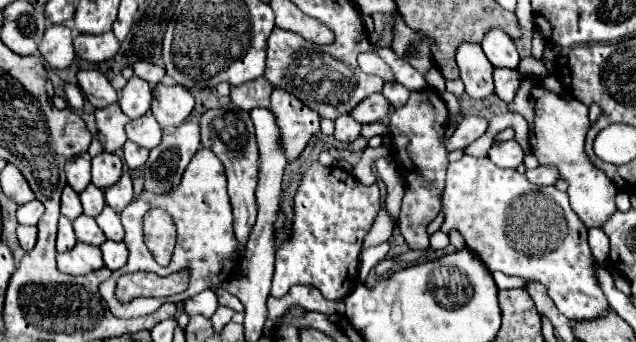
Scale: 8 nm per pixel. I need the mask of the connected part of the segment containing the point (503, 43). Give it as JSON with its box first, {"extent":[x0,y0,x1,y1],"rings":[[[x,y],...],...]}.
{"extent":[482,28,520,68],"rings":[[[492,28],[492,30],[488,30],[488,34],[484,34],[482,50],[494,66],[516,68],[520,62],[520,56],[516,52],[512,38],[508,38],[508,34],[504,34],[498,28]]]}

